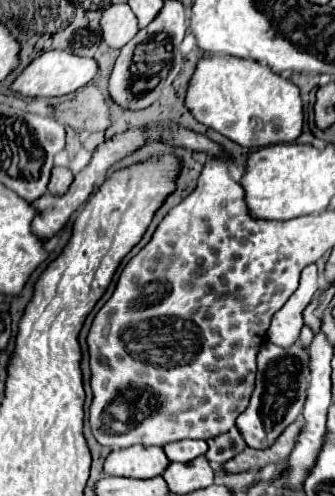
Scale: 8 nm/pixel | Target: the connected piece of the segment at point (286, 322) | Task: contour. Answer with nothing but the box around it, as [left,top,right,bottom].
[266,264,318,346]

